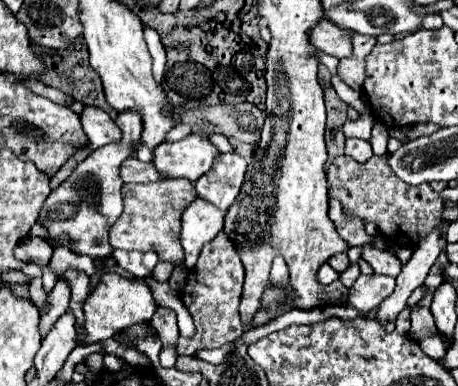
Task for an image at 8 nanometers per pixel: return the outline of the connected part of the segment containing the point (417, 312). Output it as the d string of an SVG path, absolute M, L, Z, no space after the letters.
M414 308L410 320L412 320L412 328L410 328L408 336L412 336L412 340L422 340L426 336L440 336L436 332L436 324L434 324L432 312L428 308Z

